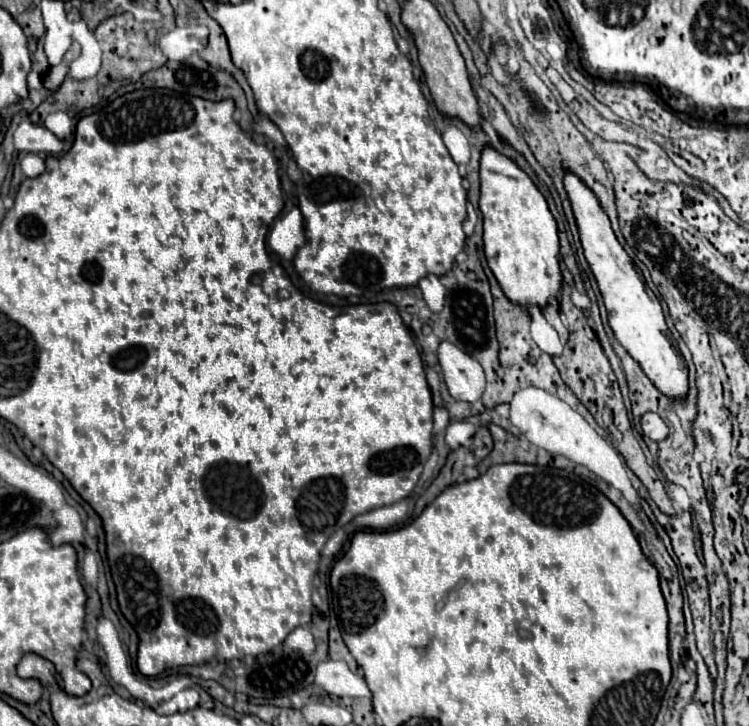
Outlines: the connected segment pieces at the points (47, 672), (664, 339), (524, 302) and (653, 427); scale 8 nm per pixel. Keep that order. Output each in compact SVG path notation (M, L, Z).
M25 654L19 664L17 664L17 674L21 678L35 678L41 680L43 686L47 686L49 690L55 688L55 670L53 664L45 658L41 658L39 654Z
M567 174L563 182L573 206L585 258L601 290L603 304L607 308L609 326L615 338L629 352L629 356L643 368L645 376L653 382L653 386L657 386L657 390L661 390L661 394L673 398L673 402L683 402L689 390L689 372L677 342L671 338L657 296L645 284L641 270L633 264L633 260L627 256L623 246L615 238L609 216L603 212L593 192L573 174Z
M493 146L481 150L479 208L485 220L483 242L487 264L505 296L523 308L531 304L545 306L551 298L557 298L561 292L561 270L555 218L549 212L545 196L537 190L527 172Z
M647 412L647 414L643 416L641 428L643 428L643 434L645 434L649 440L653 440L653 442L661 442L661 440L665 440L667 434L669 434L667 424L665 424L665 422L661 420L661 416L655 414L655 412Z

